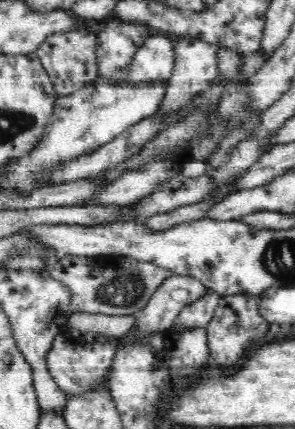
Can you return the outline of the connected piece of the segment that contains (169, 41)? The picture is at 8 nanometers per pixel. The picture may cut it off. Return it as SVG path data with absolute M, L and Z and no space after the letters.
M156 33L146 39L133 59L129 86L148 85L153 81L168 81L176 60L176 40L170 34Z

